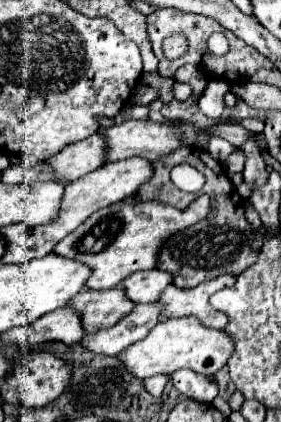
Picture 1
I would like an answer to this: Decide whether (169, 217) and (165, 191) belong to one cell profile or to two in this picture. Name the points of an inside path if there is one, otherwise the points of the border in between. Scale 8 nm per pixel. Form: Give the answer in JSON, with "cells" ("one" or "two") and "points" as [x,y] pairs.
{"cells":"two","points":[[140,204],[142,205],[147,202],[162,202],[163,204],[174,206],[177,208]]}

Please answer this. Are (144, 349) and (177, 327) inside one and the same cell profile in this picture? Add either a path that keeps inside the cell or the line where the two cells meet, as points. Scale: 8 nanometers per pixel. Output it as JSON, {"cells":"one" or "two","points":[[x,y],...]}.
{"cells":"one","points":[[161,333]]}

